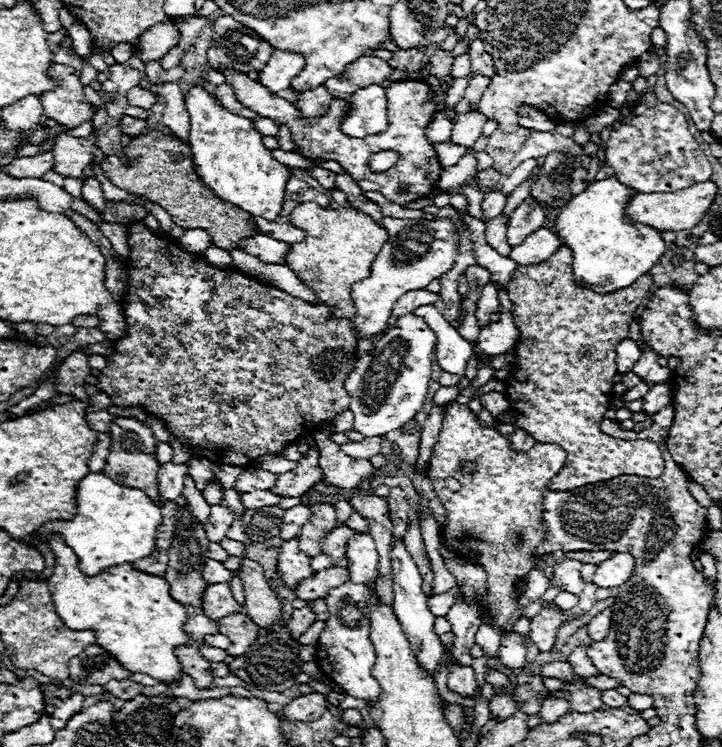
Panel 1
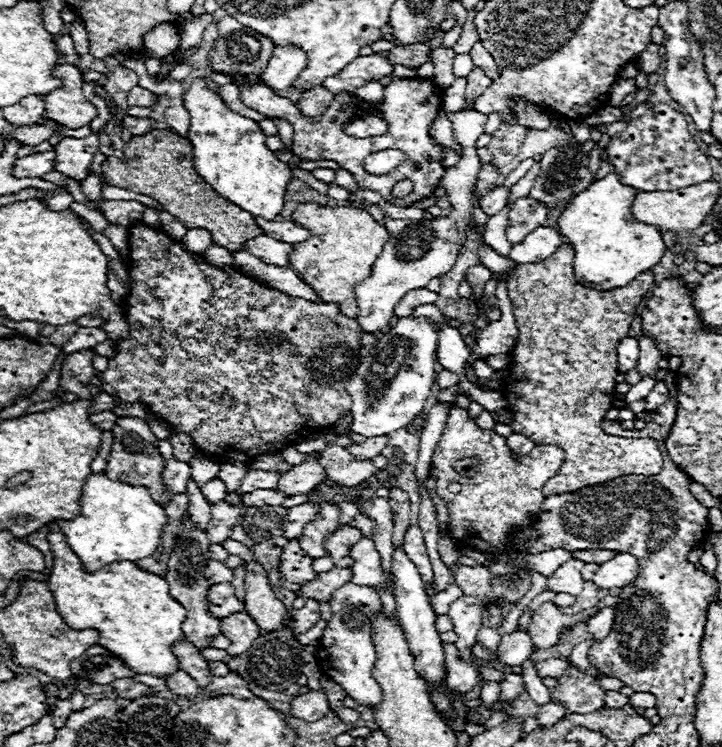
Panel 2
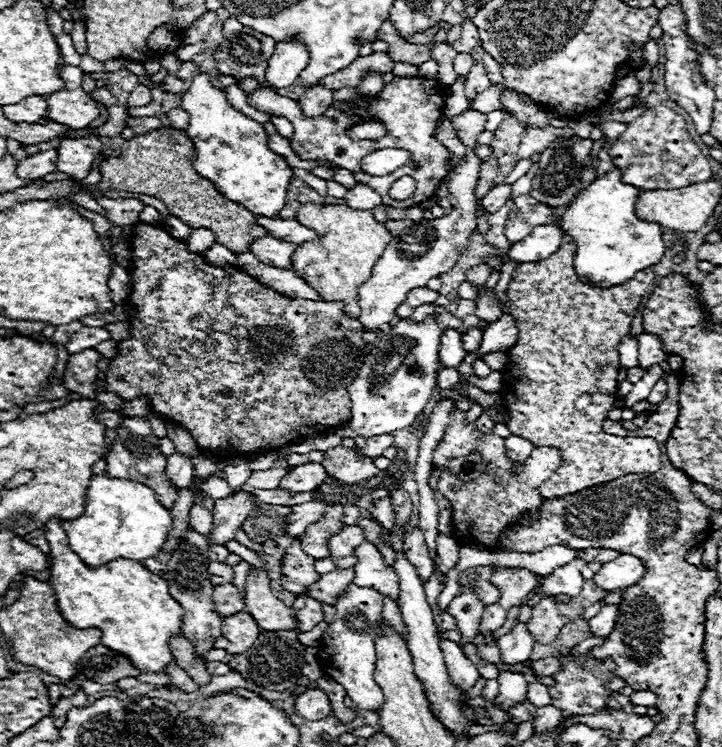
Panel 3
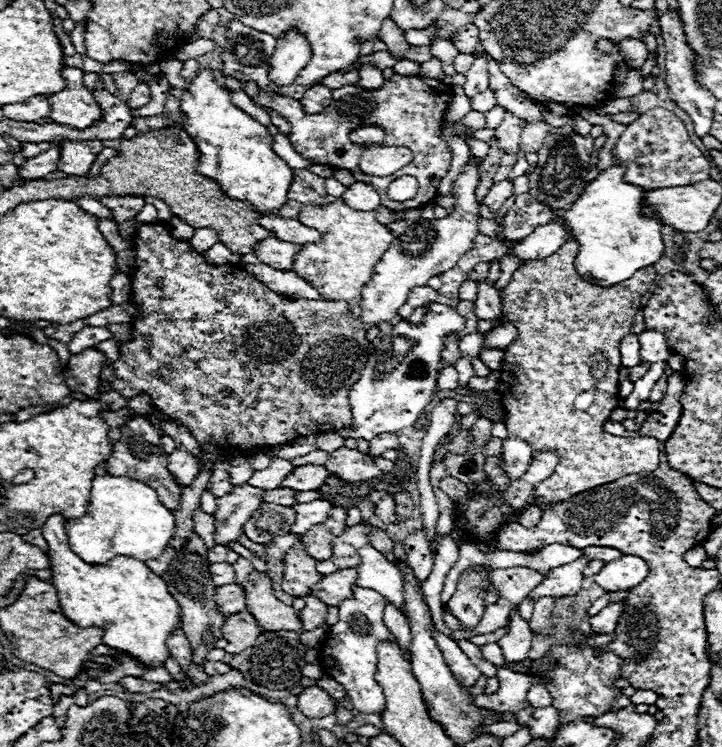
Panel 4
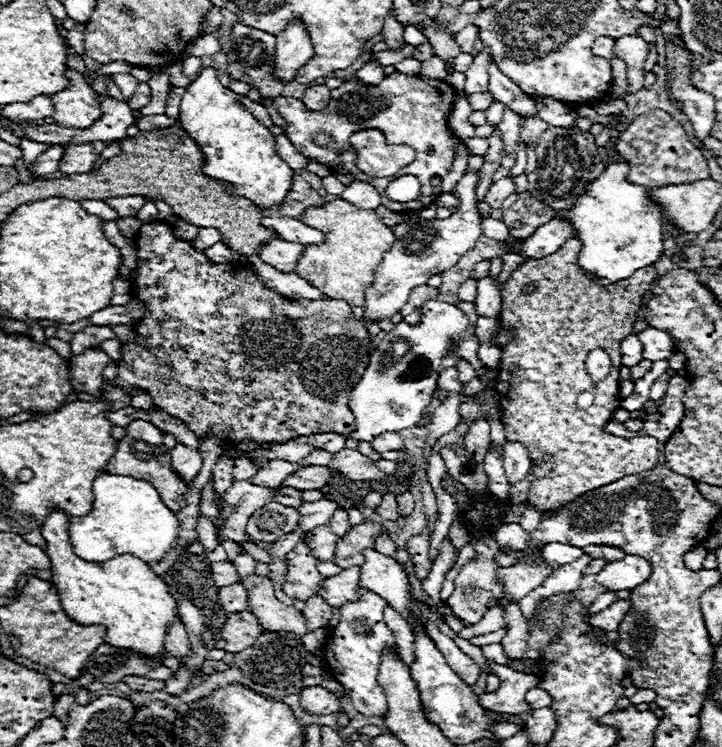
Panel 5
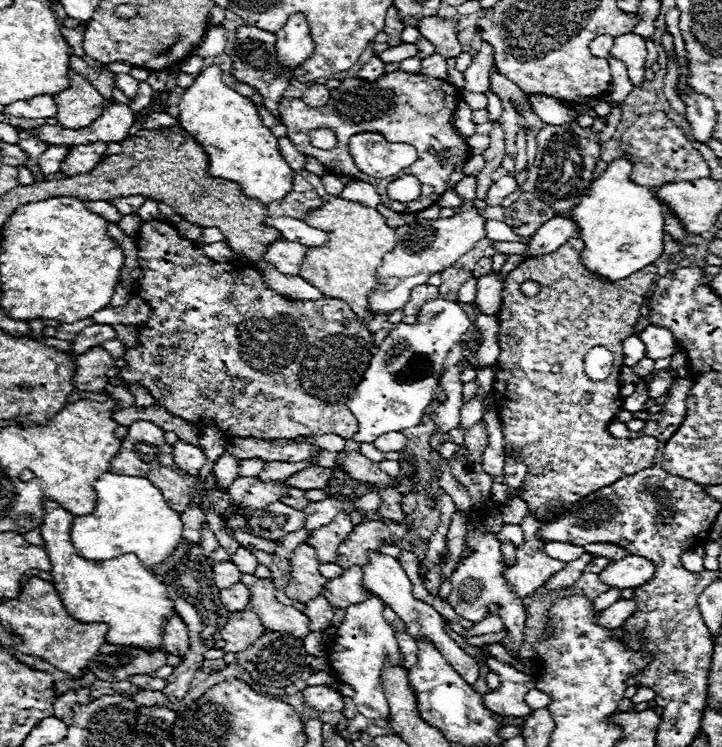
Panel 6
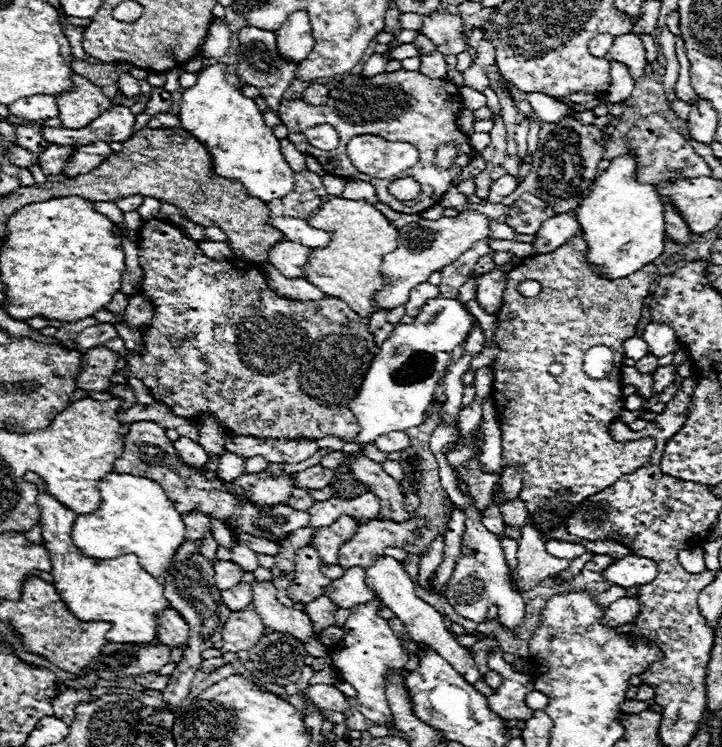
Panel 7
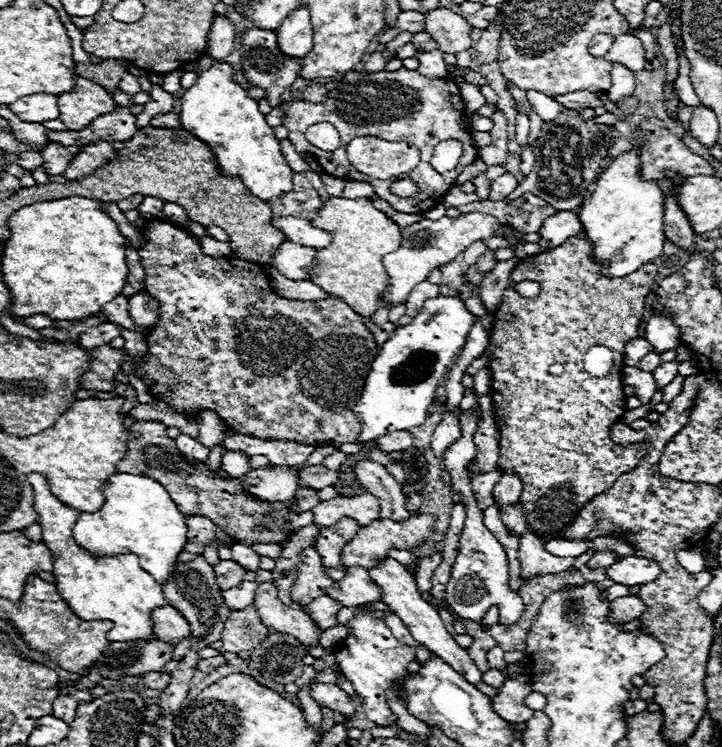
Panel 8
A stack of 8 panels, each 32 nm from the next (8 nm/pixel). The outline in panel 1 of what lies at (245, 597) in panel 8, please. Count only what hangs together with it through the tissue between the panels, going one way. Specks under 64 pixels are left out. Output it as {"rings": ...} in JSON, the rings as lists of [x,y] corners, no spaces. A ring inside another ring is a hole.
{"rings":[[[210,584],[208,592],[204,592],[204,614],[212,616],[212,620],[220,620],[236,612],[240,612],[240,606],[230,592],[230,584]]]}

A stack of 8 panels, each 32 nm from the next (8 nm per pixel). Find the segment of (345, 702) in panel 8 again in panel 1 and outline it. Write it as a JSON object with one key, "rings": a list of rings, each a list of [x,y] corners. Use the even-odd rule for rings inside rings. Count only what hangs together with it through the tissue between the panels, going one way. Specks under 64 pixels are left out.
{"rings":[[[312,692],[292,700],[284,710],[276,714],[280,716],[280,720],[310,720],[312,722],[312,720],[318,720],[322,712],[326,712],[326,698],[318,692]]]}

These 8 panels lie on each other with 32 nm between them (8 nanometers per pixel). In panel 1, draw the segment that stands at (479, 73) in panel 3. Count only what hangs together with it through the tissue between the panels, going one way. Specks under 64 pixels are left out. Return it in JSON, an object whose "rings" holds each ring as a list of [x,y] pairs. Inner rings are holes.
{"rings":[[[474,76],[456,108],[458,114],[466,114],[466,112],[474,112],[478,110],[478,104],[480,104],[480,98],[484,94],[484,90],[488,88],[488,78],[486,76]]]}

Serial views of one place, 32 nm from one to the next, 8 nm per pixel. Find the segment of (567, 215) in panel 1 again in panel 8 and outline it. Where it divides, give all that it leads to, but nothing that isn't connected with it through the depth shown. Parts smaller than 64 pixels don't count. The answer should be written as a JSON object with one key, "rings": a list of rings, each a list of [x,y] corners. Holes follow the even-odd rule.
{"rings":[[[628,150],[612,160],[612,164],[598,176],[590,198],[576,210],[586,240],[592,242],[592,256],[604,264],[608,276],[618,278],[636,272],[640,266],[652,262],[662,254],[664,236],[664,194],[658,182],[640,180],[640,152]]]}

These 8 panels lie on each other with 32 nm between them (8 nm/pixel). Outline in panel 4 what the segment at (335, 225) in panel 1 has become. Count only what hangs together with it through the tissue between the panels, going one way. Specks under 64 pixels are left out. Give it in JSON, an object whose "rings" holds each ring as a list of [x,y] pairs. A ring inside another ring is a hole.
{"rings":[[[332,202],[326,206],[304,206],[298,214],[304,226],[320,230],[322,238],[316,244],[302,244],[294,260],[294,272],[314,286],[324,300],[344,300],[352,316],[360,316],[360,288],[372,278],[372,268],[382,258],[388,244],[394,240],[392,232],[376,220],[374,212],[354,210],[344,202]]]}

